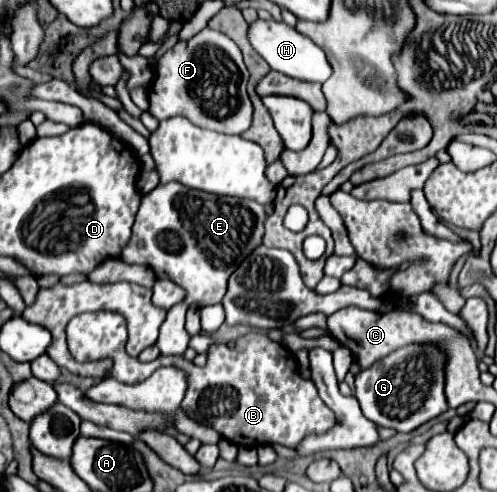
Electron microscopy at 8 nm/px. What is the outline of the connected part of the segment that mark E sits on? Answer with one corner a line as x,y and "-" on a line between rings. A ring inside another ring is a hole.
181,183
159,185
143,197
135,217
133,235
121,251
121,259
147,265
159,279
165,275
185,289
185,299
167,311
167,319
161,325
161,335
157,339
161,355
181,355
189,347
191,335
185,331
187,309
191,305
203,307
221,303
227,293
227,281
239,267
239,263
205,263
205,259
245,259
251,255
253,249
261,245
265,217
265,207
257,201
195,191
-
165,231
178,231
180,238
185,240
175,241
179,239
177,233
160,235

